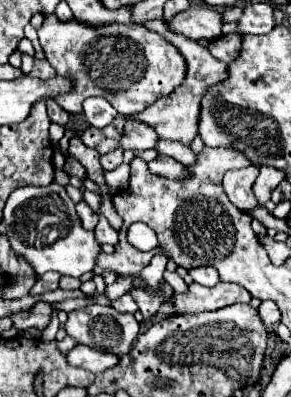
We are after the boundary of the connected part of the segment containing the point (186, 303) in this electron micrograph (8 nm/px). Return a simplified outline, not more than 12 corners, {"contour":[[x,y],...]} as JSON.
{"contour":[[236,283],[174,293],[174,313],[216,311],[248,303],[250,293]]}

